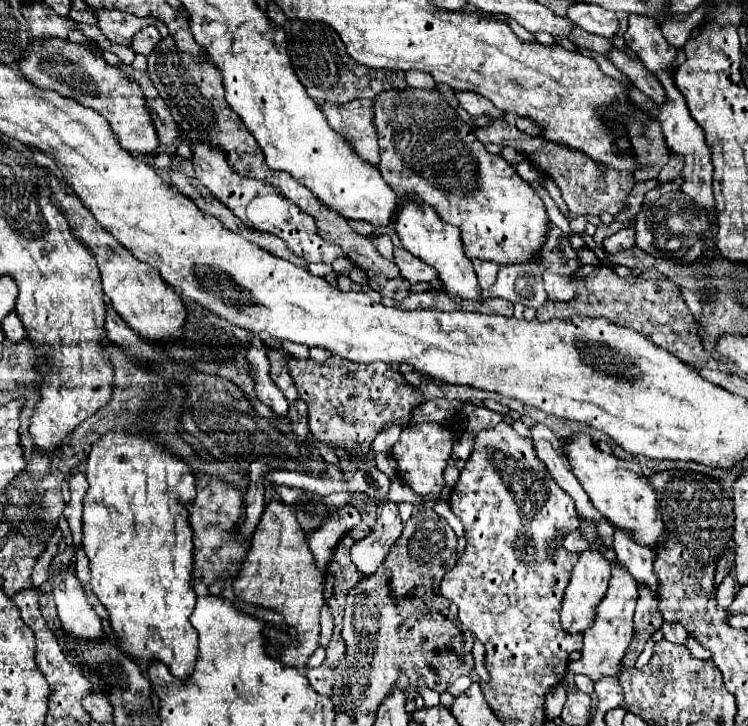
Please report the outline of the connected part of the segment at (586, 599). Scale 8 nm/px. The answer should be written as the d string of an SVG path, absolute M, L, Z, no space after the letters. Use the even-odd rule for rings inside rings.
M580 521L580 533L590 541L590 551L584 551L580 555L576 567L572 569L572 579L564 593L564 601L562 601L562 609L560 609L560 623L568 635L584 633L594 623L596 607L602 601L602 597L606 595L608 581L610 581L610 563L606 557L602 557L602 553L596 547L598 537L594 537L594 525L586 525L586 521Z

